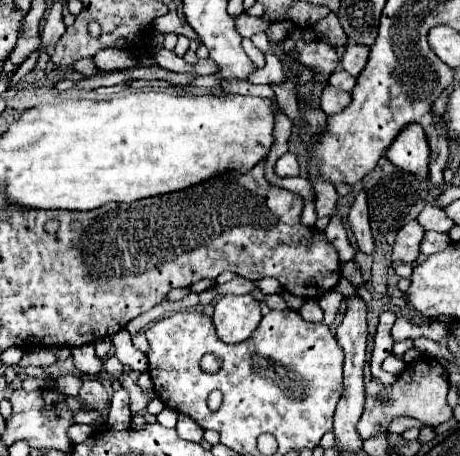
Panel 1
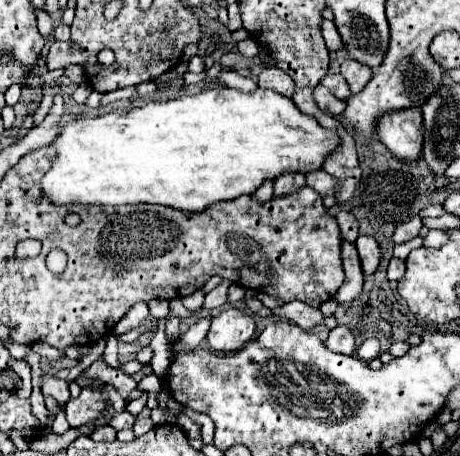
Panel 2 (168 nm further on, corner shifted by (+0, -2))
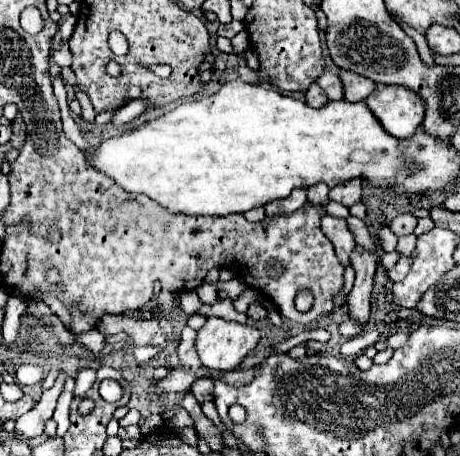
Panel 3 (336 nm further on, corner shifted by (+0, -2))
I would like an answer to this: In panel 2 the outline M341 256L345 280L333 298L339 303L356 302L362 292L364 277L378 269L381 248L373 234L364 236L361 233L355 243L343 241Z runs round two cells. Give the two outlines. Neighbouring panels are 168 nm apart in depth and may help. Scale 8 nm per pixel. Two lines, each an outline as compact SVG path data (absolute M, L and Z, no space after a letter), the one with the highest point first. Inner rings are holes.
M364 233L359 234L358 239L355 241L355 248L358 252L364 275L375 273L380 263L381 248L373 234L368 233L368 236L364 236Z
M343 241L341 256L345 280L333 298L339 303L356 302L358 295L362 292L366 275L363 273L355 243Z

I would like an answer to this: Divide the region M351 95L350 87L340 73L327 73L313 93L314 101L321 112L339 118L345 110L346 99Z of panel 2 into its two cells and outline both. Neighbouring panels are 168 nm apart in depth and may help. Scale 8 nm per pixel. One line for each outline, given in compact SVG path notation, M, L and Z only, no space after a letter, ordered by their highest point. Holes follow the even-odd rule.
M327 73L327 75L322 78L320 85L329 88L329 90L342 101L346 101L346 99L352 95L350 87L348 87L348 84L346 83L346 79L344 79L340 73Z
M318 85L313 93L314 101L320 107L321 112L325 112L330 117L341 117L342 112L345 110L345 101L339 100L329 88Z

